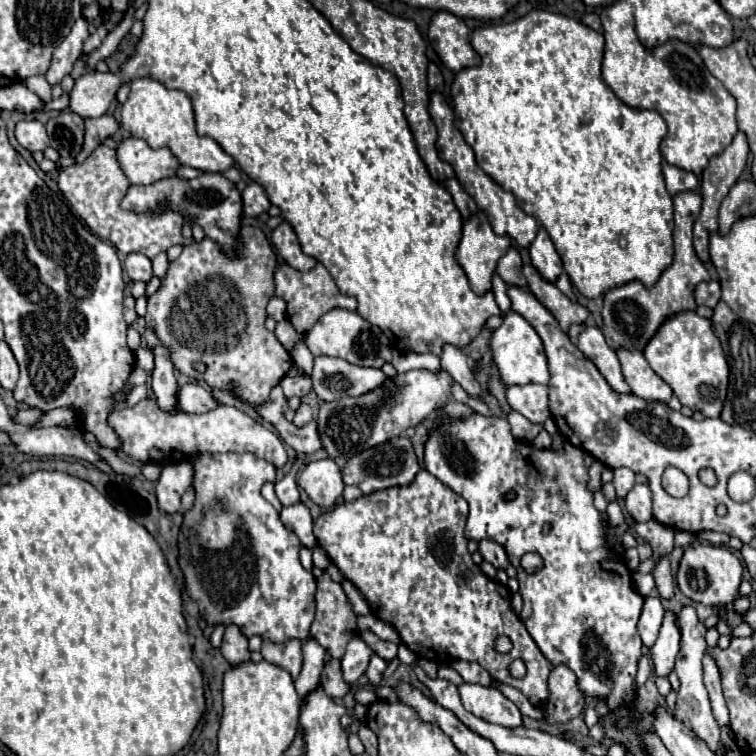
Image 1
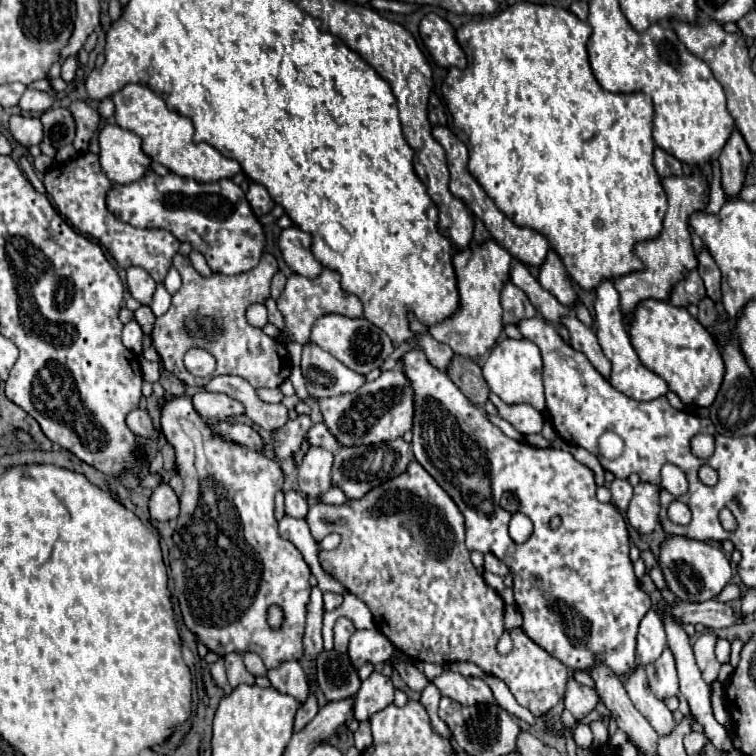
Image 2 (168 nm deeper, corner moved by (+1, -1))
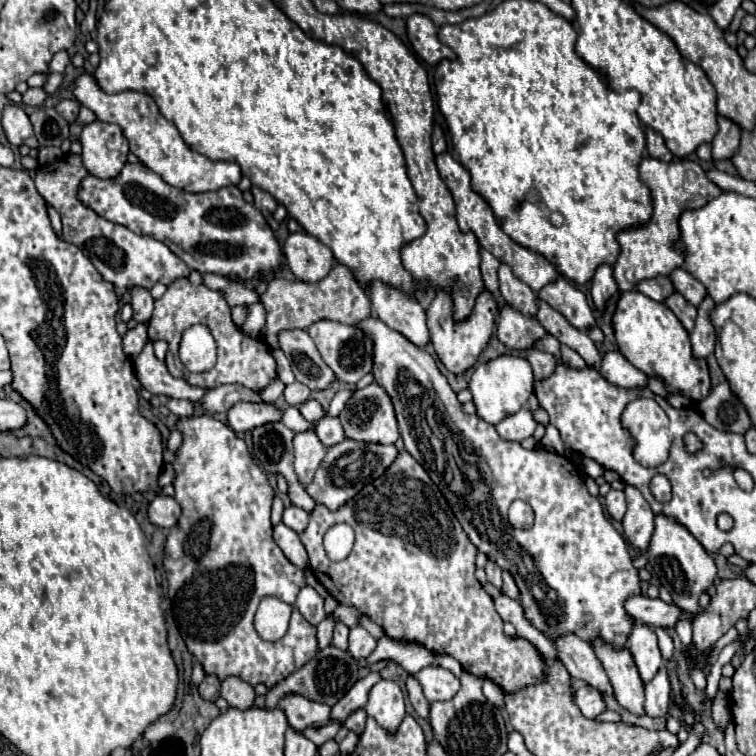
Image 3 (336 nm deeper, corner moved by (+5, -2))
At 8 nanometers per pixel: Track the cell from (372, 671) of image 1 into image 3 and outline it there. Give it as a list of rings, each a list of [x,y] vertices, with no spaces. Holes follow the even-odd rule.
[[[380,680],[370,690],[370,700],[366,704],[366,714],[376,718],[376,722],[388,732],[394,734],[402,720],[406,718],[404,694],[400,686],[392,680]]]

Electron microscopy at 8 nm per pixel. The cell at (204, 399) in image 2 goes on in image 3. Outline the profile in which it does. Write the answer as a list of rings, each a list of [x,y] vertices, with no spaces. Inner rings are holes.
[[[236,404],[228,412],[228,422],[234,432],[254,430],[256,426],[264,426],[268,422],[282,420],[282,410],[274,404]]]

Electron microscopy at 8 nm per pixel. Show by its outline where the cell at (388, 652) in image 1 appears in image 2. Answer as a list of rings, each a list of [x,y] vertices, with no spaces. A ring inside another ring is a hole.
[[[390,661],[390,665],[402,675],[402,679],[406,681],[406,685],[410,687],[410,689],[414,689],[414,691],[422,691],[424,687],[426,687],[426,683],[428,683],[428,679],[424,677],[424,673],[420,673],[416,667],[412,667],[412,665],[408,665],[408,663],[402,663],[402,661]]]

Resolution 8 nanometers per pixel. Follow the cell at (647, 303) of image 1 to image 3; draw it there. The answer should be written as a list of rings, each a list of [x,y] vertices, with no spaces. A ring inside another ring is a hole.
[[[644,156],[638,166],[640,180],[648,186],[652,196],[652,216],[648,222],[640,226],[626,228],[618,232],[616,240],[620,244],[620,256],[614,264],[614,278],[620,290],[636,288],[636,282],[654,276],[668,276],[674,268],[684,264],[684,256],[674,250],[674,242],[680,238],[678,218],[688,208],[702,208],[714,196],[722,194],[722,190],[712,184],[702,166],[694,160],[676,160],[676,162],[662,162],[652,156]]]

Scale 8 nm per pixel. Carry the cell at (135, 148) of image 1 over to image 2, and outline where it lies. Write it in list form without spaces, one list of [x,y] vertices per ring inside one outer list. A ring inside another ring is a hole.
[[[106,125],[100,135],[100,165],[112,183],[128,185],[152,171],[152,159],[142,151],[142,141],[132,131]]]

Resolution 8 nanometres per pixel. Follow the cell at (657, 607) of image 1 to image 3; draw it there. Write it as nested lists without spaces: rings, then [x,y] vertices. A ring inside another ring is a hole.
[[[636,624],[628,636],[628,650],[634,656],[640,678],[648,684],[656,672],[662,668],[662,656],[658,648],[656,634],[646,624]]]

